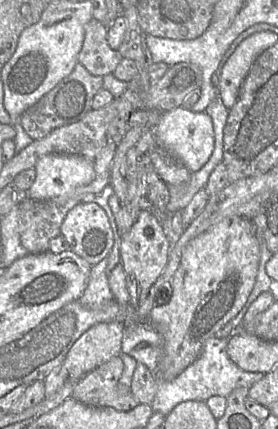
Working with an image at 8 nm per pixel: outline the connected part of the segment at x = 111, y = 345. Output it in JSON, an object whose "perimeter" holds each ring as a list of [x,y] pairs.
{"perimeter":[[[117,321],[98,323],[89,328],[74,342],[62,362],[68,371],[68,379],[79,381],[84,375],[106,363],[112,357],[119,356],[122,336],[123,324]]]}

